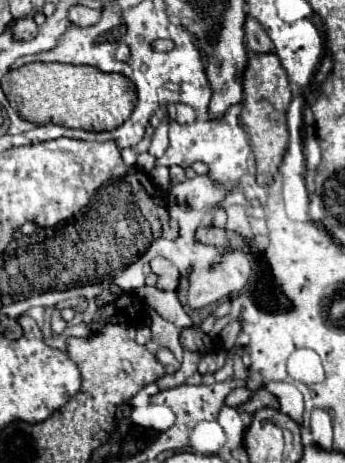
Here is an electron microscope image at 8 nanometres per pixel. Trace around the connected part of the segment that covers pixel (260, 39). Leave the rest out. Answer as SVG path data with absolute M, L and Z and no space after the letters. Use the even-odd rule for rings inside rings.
M247 17L245 21L245 39L247 39L247 47L251 53L271 53L273 51L273 43L269 35L263 31L259 21L255 21L253 17Z

